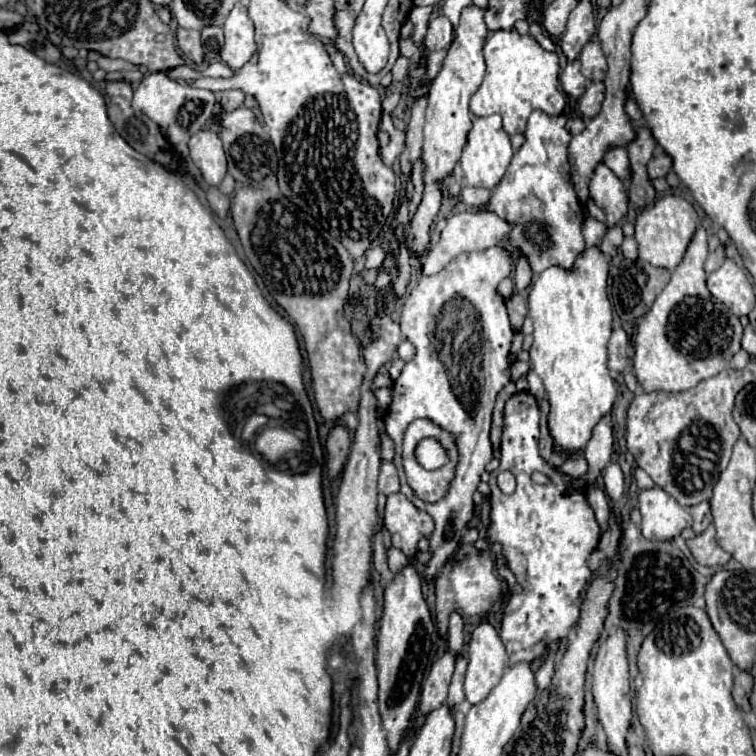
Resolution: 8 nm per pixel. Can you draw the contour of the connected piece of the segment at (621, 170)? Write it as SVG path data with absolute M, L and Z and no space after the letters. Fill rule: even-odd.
M626 148L608 150L608 154L604 156L604 164L606 164L620 180L630 178L630 162L628 162L628 152L626 152Z

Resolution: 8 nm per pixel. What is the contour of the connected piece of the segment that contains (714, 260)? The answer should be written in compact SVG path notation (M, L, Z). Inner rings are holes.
M720 244L714 252L708 254L708 260L706 260L706 266L704 266L708 274L714 272L714 270L718 270L718 268L722 266L722 262L726 260L726 252L724 252L724 248L726 248L726 244Z

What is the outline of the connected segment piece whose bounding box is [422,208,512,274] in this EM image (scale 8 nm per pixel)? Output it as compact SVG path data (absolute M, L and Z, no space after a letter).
M460 208L454 216L448 218L448 224L442 230L440 242L434 244L434 246L430 246L430 250L426 252L424 262L422 262L422 274L438 274L452 258L456 258L462 252L486 250L486 248L504 244L506 238L508 238L508 234L510 234L510 228L512 226L508 222L504 222L502 218L498 218L496 214L492 214L488 210L482 210L482 208L476 208L476 210Z

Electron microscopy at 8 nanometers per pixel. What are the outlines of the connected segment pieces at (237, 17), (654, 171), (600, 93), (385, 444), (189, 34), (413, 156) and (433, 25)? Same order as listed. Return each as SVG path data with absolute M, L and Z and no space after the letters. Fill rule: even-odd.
M238 2L232 8L222 30L224 30L224 46L220 50L220 56L232 70L238 70L256 52L254 26L242 2Z
M656 156L652 158L652 162L648 164L648 174L650 178L666 178L666 174L672 168L672 158L670 156Z
M592 82L578 102L582 116L584 118L594 118L600 112L602 100L604 100L604 84L602 82Z
M380 420L380 434L382 434L382 460L392 462L392 458L394 458L394 442L384 434L382 420Z
M178 28L176 30L178 36L178 46L184 52L186 60L192 64L200 64L204 58L202 52L202 42L200 42L200 32L196 30L186 30L186 28Z
M420 96L410 106L412 118L410 118L410 124L406 130L406 148L404 148L404 154L400 156L400 160L402 160L400 166L406 176L410 176L412 162L416 162L422 154L422 126L424 126L426 104L428 104L428 96Z
M436 16L428 24L428 34L426 34L426 48L428 50L442 50L452 42L452 24L444 16Z

